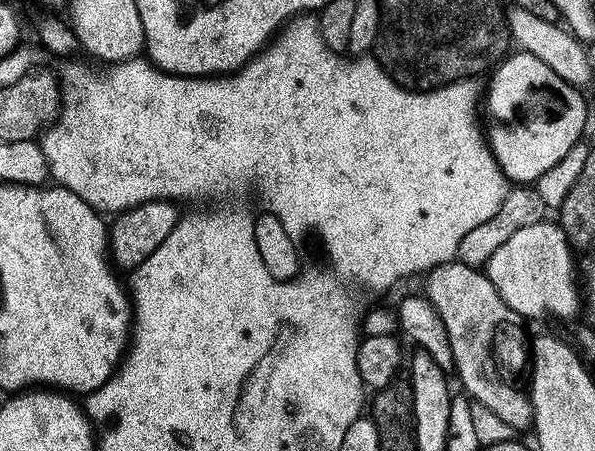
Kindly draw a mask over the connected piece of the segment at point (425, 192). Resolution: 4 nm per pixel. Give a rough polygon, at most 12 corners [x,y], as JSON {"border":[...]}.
{"border":[[295,17],[249,63],[67,62],[40,136],[99,213],[270,183],[336,274],[455,262],[507,177],[479,80]]}

